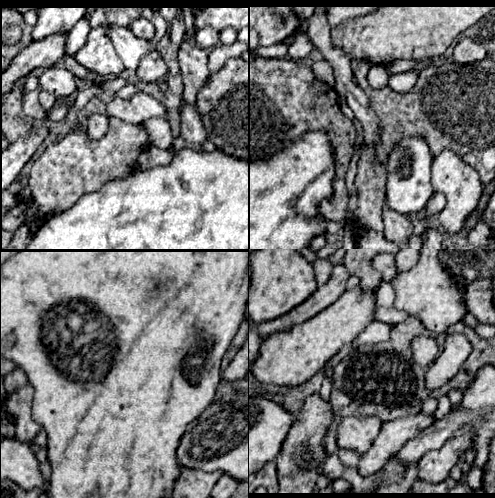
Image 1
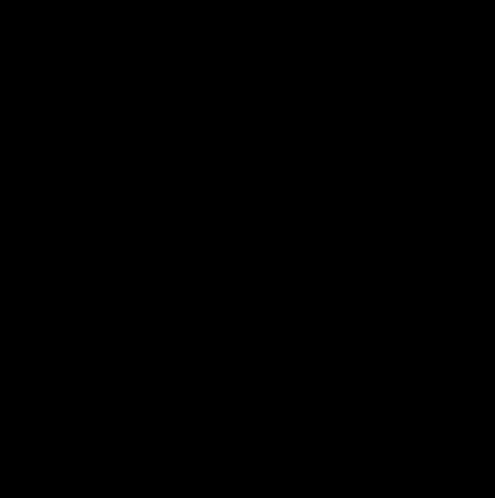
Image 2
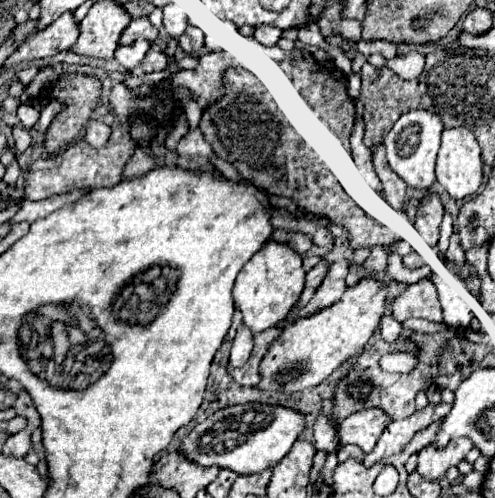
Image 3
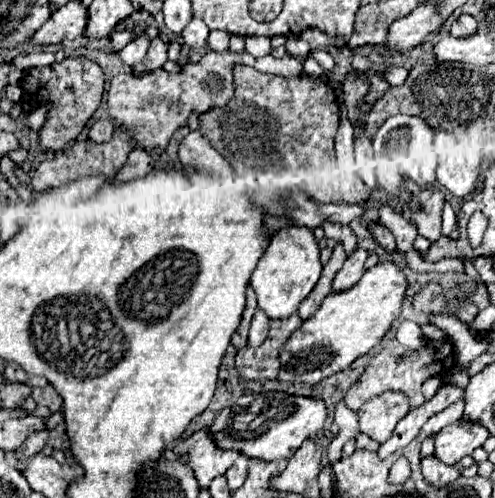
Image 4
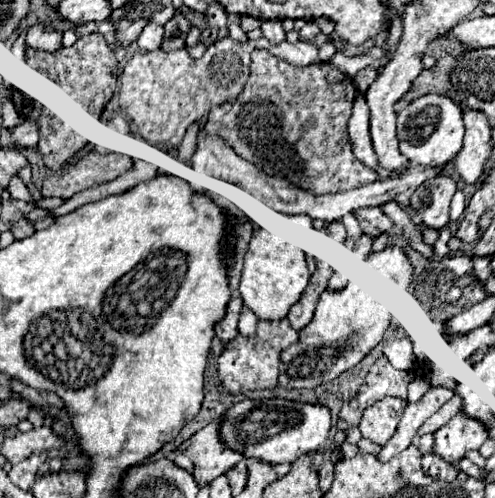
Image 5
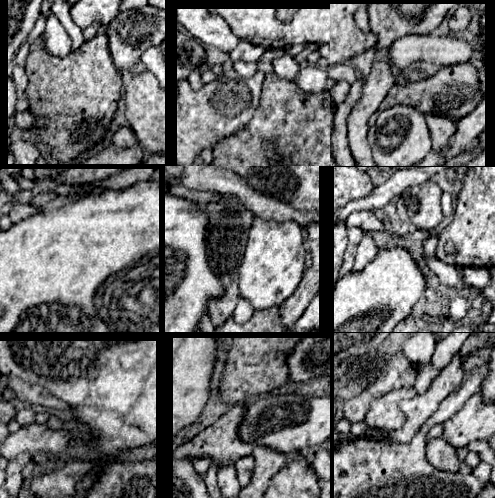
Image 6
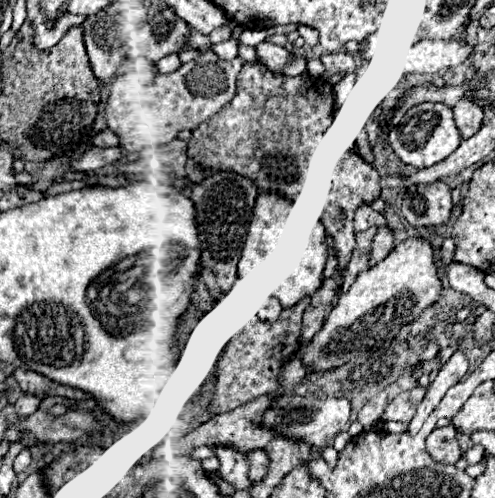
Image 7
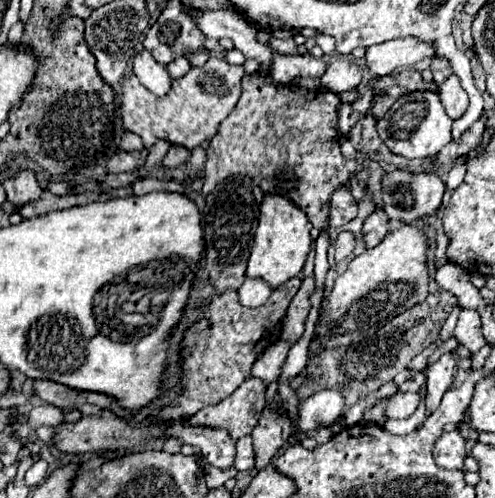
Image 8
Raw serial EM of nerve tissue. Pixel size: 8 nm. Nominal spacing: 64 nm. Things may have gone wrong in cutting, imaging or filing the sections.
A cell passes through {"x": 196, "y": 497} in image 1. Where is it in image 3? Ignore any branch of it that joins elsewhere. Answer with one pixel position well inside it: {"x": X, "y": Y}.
{"x": 170, "y": 472}

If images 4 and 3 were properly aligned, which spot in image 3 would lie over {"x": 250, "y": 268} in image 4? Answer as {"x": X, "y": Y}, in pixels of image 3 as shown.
{"x": 235, "y": 277}

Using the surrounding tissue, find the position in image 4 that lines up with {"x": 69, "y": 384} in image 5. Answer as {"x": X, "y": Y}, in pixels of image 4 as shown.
{"x": 72, "y": 373}

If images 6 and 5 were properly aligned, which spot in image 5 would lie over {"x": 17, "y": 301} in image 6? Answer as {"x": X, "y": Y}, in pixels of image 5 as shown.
{"x": 25, "y": 312}

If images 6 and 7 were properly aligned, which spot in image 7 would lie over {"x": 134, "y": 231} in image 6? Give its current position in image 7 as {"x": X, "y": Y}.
{"x": 128, "y": 226}

